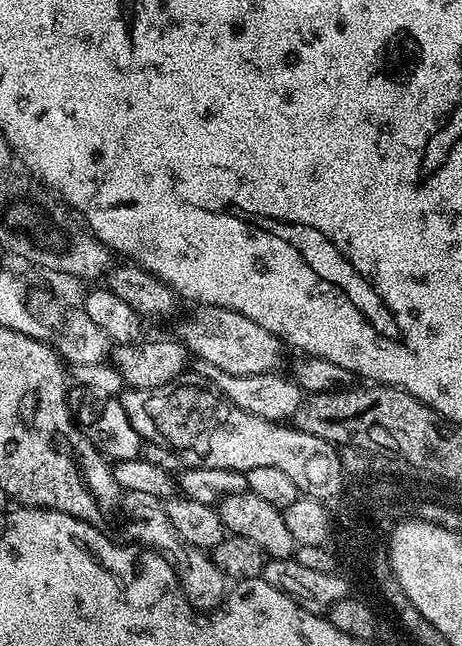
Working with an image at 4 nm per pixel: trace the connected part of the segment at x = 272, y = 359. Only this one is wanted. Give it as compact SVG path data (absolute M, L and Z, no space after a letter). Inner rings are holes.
M214 304L193 309L189 316L181 318L175 335L196 360L210 362L210 366L218 366L218 370L226 370L226 374L266 374L279 369L280 355L286 351L286 345L283 340L270 334L266 326L250 322L246 314L218 308Z

